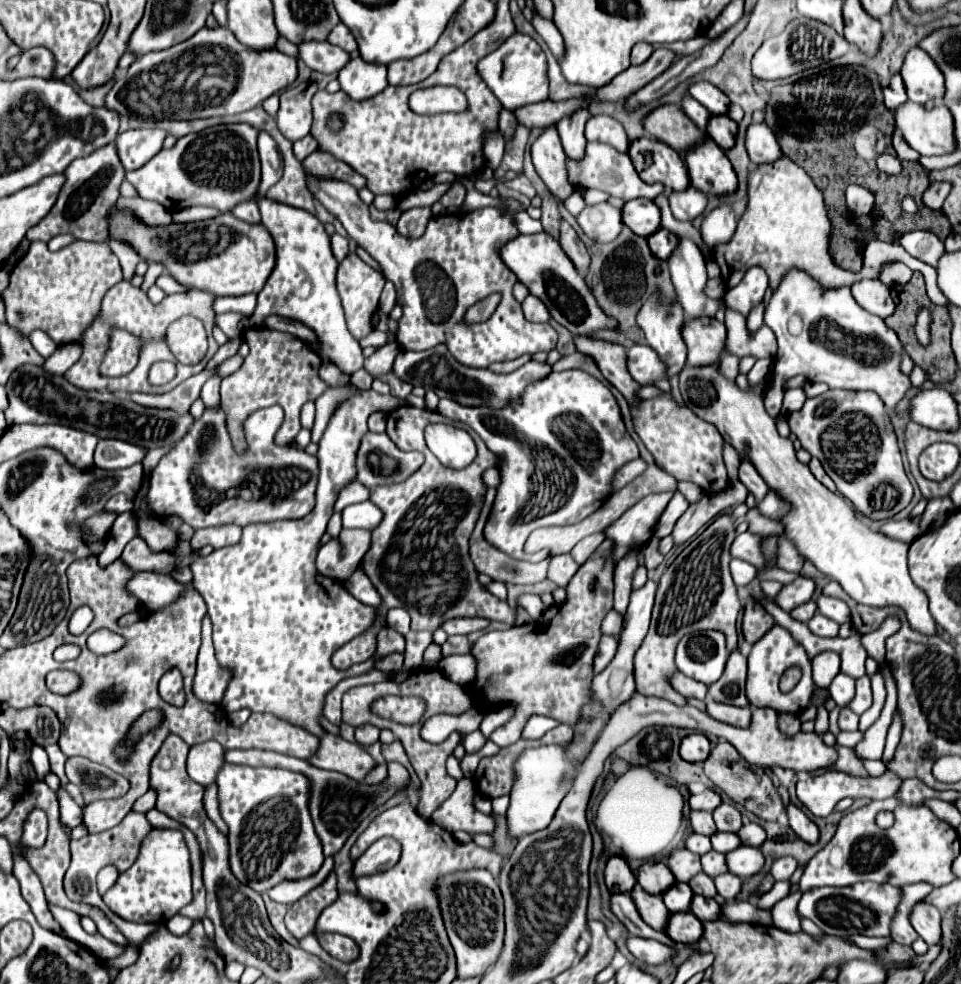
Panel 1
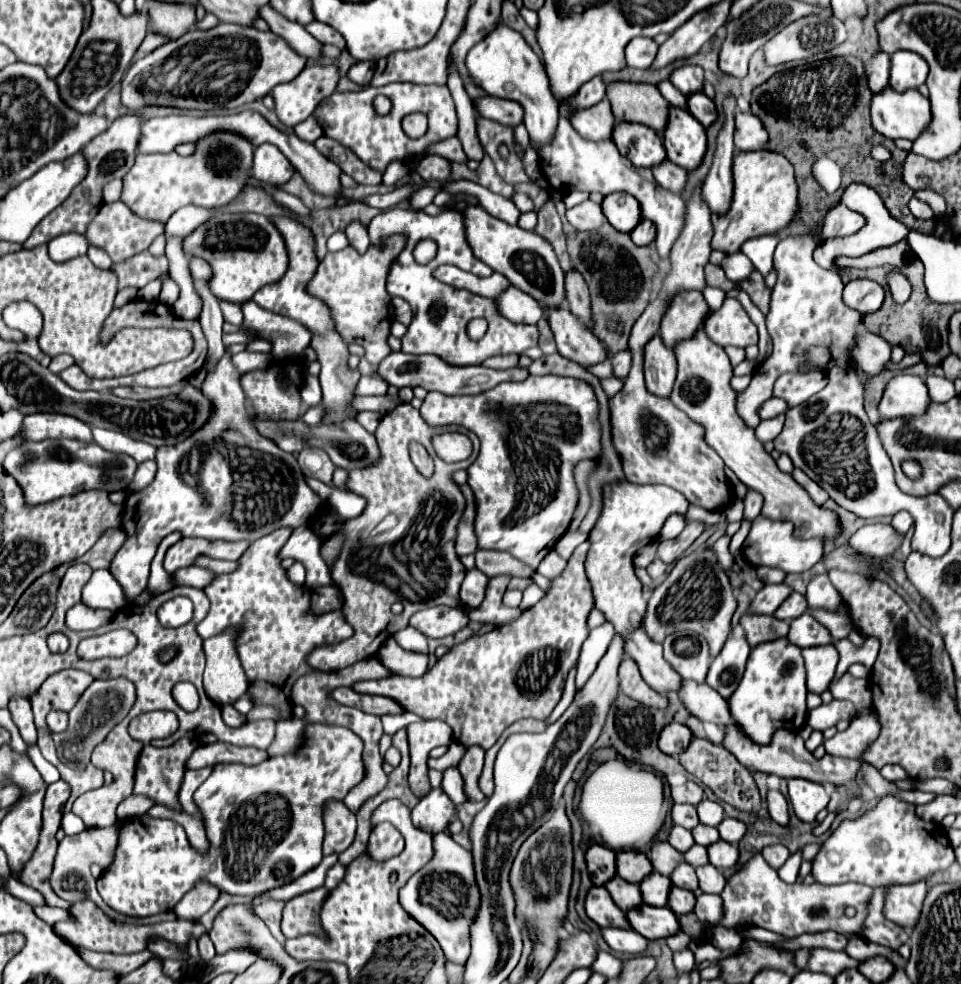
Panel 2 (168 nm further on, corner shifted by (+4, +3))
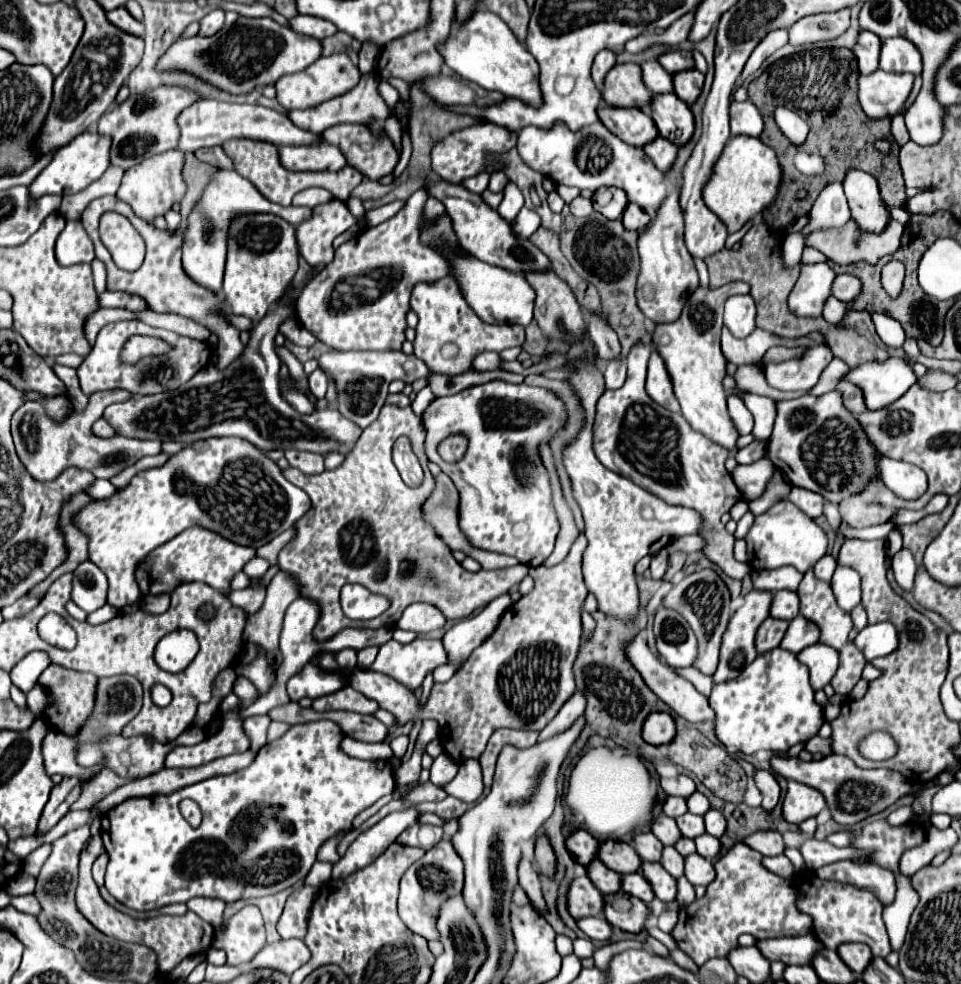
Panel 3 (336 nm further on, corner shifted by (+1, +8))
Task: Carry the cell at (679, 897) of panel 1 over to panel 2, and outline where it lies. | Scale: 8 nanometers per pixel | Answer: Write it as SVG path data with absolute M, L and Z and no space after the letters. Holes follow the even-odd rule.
M656 871L648 879L644 879L640 883L640 891L642 891L644 903L652 905L652 907L666 907L670 889L672 889L670 877L664 877L664 875L656 873Z

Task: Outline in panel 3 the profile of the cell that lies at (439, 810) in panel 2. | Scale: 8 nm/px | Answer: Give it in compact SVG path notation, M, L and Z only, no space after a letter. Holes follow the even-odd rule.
M415 808L391 812L373 828L361 832L357 840L347 848L345 856L333 866L333 878L345 878L345 874L355 872L355 868L359 870L371 864L383 852L383 848L391 846L397 840L397 836L407 826L417 824L417 816L419 812Z

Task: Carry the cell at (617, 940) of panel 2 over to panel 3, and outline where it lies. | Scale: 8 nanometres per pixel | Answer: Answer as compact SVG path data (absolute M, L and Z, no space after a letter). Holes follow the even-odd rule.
M587 916L587 918L579 918L577 920L577 928L591 940L595 942L605 942L611 938L613 928L611 924L603 922L603 916Z

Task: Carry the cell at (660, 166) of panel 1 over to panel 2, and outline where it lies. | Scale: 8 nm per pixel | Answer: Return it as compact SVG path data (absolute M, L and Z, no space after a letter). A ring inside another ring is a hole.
M616 123L612 139L620 147L620 153L624 153L638 169L652 169L666 159L664 143L656 131L638 123Z

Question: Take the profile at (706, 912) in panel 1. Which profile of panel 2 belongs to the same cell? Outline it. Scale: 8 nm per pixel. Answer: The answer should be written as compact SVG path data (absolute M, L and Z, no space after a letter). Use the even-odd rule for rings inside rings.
M672 887L672 895L668 897L668 907L672 911L676 911L676 915L686 915L692 913L696 907L696 897L692 891L680 889L680 887Z

